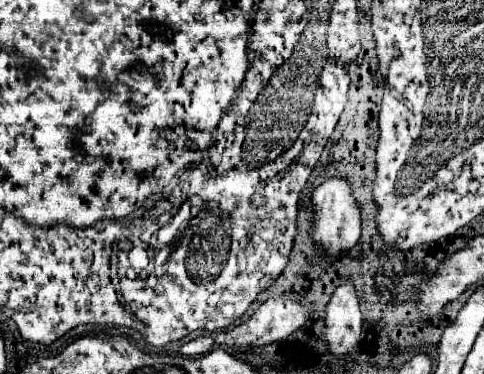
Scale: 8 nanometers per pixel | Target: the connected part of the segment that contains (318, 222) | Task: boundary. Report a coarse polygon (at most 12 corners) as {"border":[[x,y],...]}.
{"border":[[347,176],[313,192],[313,240],[327,260],[361,236],[361,206]]}

